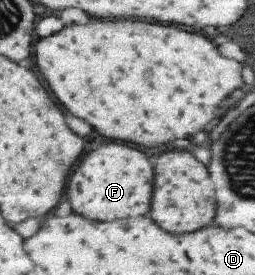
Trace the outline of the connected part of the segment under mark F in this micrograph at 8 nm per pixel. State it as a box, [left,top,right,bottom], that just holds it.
[68,141,152,221]

